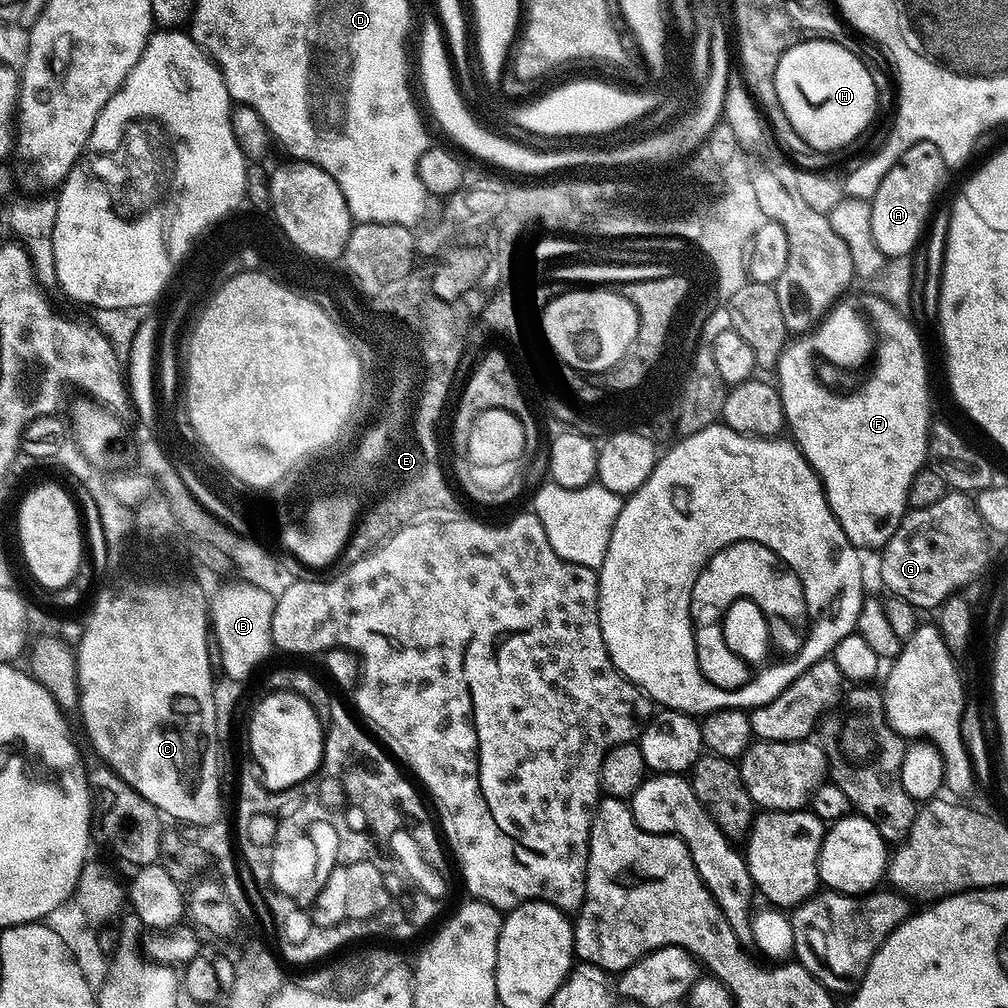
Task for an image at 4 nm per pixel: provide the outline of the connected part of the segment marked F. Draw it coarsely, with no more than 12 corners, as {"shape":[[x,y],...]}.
{"shape":[[840,296],[774,369],[787,431],[854,547],[929,459],[924,344]]}

